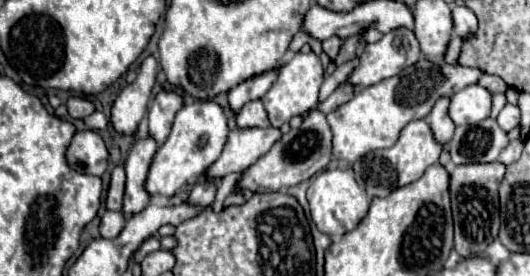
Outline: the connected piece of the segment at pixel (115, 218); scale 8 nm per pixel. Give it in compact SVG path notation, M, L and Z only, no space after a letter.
M105 211L99 223L99 233L103 239L115 239L125 227L125 215L121 211Z

